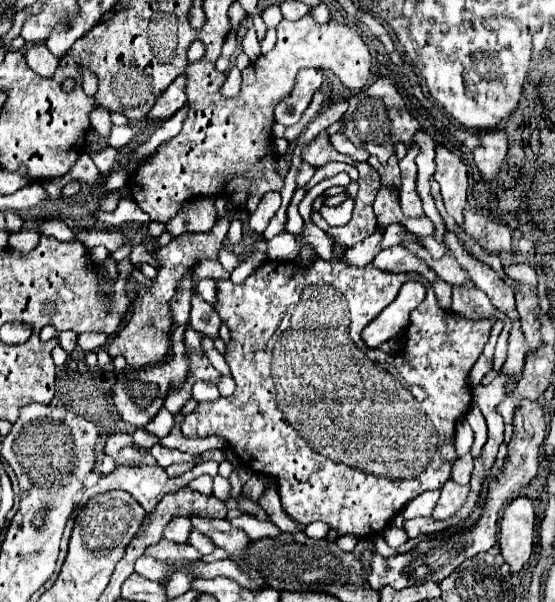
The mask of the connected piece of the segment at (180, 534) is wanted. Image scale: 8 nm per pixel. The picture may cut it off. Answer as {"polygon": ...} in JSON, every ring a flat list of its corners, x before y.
{"polygon":[[176,516,170,520,170,524,166,524,164,528,164,538,168,540,176,540,176,542,186,542,188,540,188,532,192,530,192,524,188,518,184,516]]}

